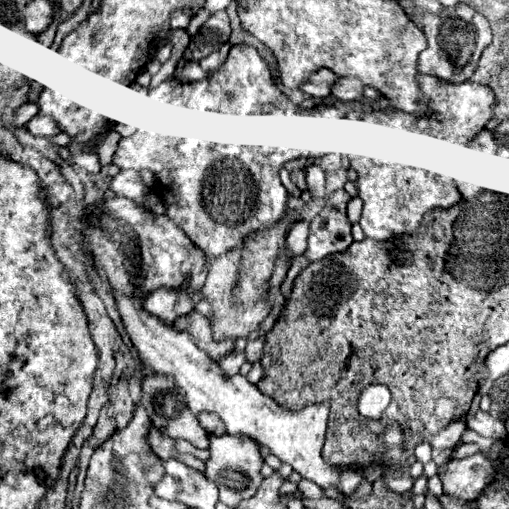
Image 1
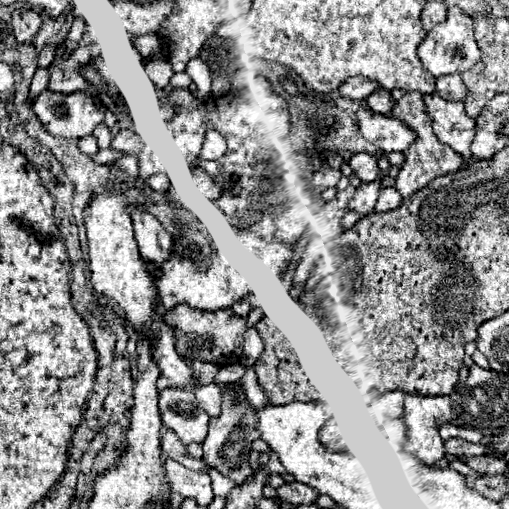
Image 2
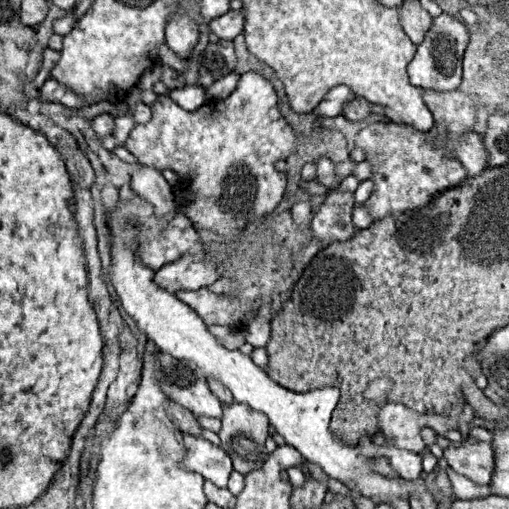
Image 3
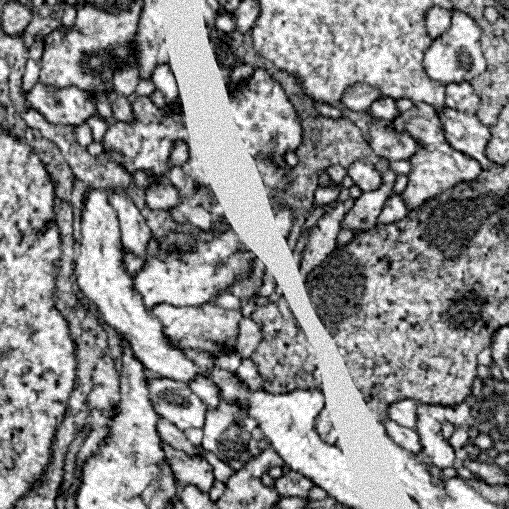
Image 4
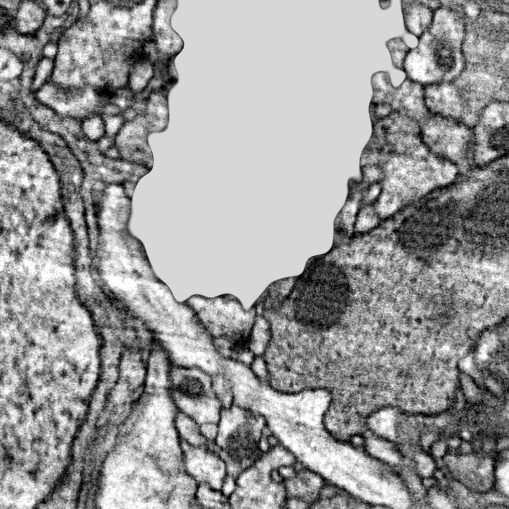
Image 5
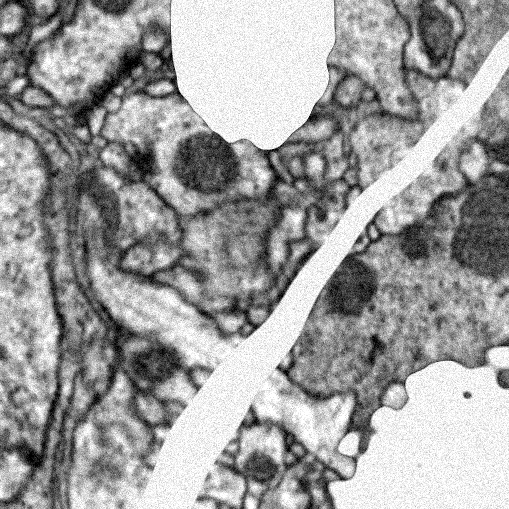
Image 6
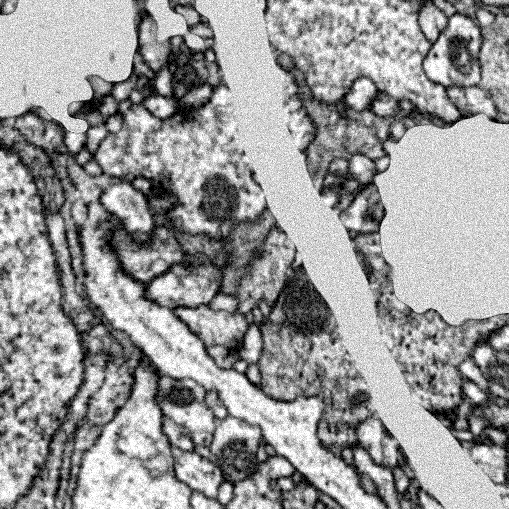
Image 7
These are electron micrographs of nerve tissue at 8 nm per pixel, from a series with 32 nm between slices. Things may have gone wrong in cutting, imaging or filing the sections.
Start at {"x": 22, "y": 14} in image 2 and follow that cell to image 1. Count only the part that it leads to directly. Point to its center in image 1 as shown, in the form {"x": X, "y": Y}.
{"x": 38, "y": 16}

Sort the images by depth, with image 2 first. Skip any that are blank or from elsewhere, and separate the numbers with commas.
2, 4, 5, 7, 3, 6, 1

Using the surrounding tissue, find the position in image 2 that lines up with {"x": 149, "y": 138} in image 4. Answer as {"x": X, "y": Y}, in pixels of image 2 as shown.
{"x": 182, "y": 133}

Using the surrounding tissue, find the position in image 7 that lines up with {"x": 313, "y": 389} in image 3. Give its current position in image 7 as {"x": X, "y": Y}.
{"x": 299, "y": 397}

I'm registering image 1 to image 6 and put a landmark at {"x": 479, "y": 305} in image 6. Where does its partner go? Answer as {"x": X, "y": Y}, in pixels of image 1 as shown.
{"x": 470, "y": 318}

